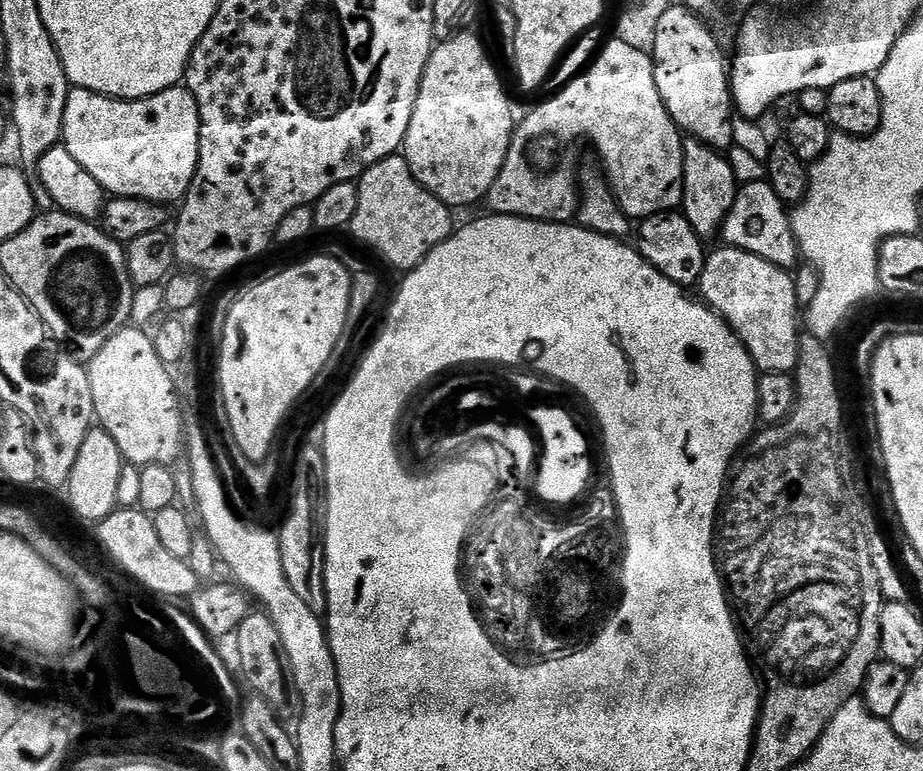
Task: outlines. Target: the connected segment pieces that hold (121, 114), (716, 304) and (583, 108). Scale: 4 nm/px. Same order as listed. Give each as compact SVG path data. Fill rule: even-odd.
M184 86L167 88L164 92L147 96L141 100L116 100L113 96L103 96L85 88L73 87L65 110L62 147L70 150L70 154L74 154L74 158L78 162L82 162L82 166L86 166L86 170L90 170L90 174L94 174L94 178L98 178L98 182L104 187L105 193L112 196L133 196L139 200L153 200L156 204L168 206L171 205L171 200L176 200L175 202L183 201L196 173L198 150L200 149L200 111L198 110L198 102L194 98L194 94Z
M720 246L717 252L709 251L704 257L699 295L732 327L761 373L791 373L800 357L802 300L800 304L792 275L789 269L774 266L774 262L741 248Z
M617 36L603 48L598 58L593 62L585 76L576 76L557 96L552 96L549 100L544 100L528 117L521 119L517 123L516 130L512 134L510 150L506 154L506 162L494 182L494 186L488 191L486 197L487 211L501 216L524 216L527 220L547 220L550 224L567 224L577 215L578 212L578 176L576 180L576 164L568 157L568 140L576 140L581 136L584 140L589 140L596 147L596 152L600 155L600 160L604 163L603 171L606 179L616 194L617 202L622 206L622 210L633 221L643 222L650 216L656 216L659 212L670 212L679 209L684 202L684 140L682 133L670 118L670 114L664 105L662 94L658 90L658 82L655 78L654 59L641 50L622 42Z

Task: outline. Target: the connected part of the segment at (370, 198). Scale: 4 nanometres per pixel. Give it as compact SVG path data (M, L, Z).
M393 154L379 160L359 177L358 187L358 210L352 219L350 232L374 251L381 252L396 268L417 268L424 257L454 231L453 213L448 205L416 181L403 155Z

